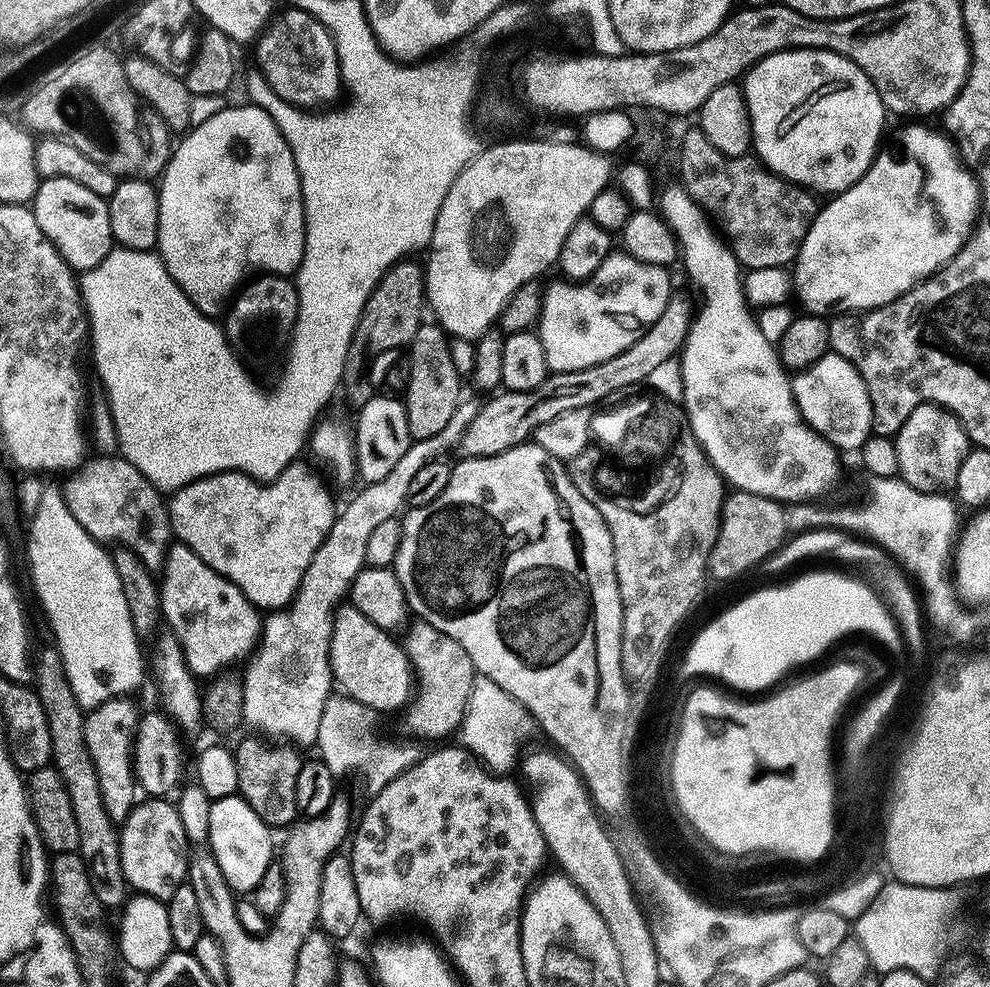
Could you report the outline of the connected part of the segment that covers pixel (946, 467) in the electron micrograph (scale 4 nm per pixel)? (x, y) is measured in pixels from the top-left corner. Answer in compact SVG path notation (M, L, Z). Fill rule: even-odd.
M924 404L902 426L900 435L895 437L899 475L914 490L929 494L944 494L955 485L959 478L964 459L970 451L970 441L958 417L935 404Z

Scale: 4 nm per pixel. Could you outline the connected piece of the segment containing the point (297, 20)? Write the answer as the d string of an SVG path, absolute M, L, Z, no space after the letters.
M292 6L289 12L281 11L260 33L256 48L258 70L266 82L286 103L305 110L320 110L342 93L340 59L332 36L313 18L312 13Z

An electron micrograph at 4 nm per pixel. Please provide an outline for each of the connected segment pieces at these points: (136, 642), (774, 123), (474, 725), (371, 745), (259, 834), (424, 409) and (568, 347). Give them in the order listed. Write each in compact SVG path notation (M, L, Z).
M59 491L48 492L41 498L40 504L35 509L32 526L30 529L30 537L32 536L32 584L36 587L36 596L40 599L40 604L44 607L44 612L48 615L48 620L52 623L52 632L56 635L58 651L60 657L64 659L64 669L68 675L70 686L74 690L74 694L78 698L81 708L91 710L102 706L106 702L116 700L119 696L131 697L132 692L136 692L140 688L140 683L144 680L144 668L146 672L146 656L140 653L140 645L142 640L135 632L134 622L131 620L130 607L127 605L126 596L123 593L122 582L119 581L118 570L115 569L115 562L110 555L109 549L105 545L99 544L88 528L83 528L74 520L74 515L67 508L63 497Z
M798 48L791 52L779 52L766 57L761 64L755 64L749 69L742 80L742 91L744 101L748 104L748 113L752 123L752 142L755 155L760 163L768 165L769 170L775 176L780 176L783 180L789 180L791 184L799 184L801 188L807 188L813 194L825 192L825 197L832 198L841 192L850 190L872 169L872 163L874 163L882 148L880 139L884 136L886 109L878 90L874 86L874 82L852 60L838 55L837 52L820 52L817 48Z
M477 675L467 714L458 734L463 747L476 756L493 775L507 779L514 774L512 772L515 768L517 771L520 747L531 738L534 730L536 731L536 723L527 708L506 695L497 683L491 682L490 678Z
M334 692L328 699L326 710L323 712L322 726L317 740L318 752L321 759L332 770L338 782L356 772L366 776L367 782L377 793L394 782L402 773L408 772L415 765L414 754L394 754L394 756L377 756L378 742L381 737L378 732L382 720L381 713L372 707L358 702L351 696Z
M237 794L215 801L210 810L209 840L210 851L216 856L218 866L222 868L227 882L236 894L255 893L258 882L266 878L266 870L274 862L272 856L273 829L268 827L258 814L246 803L243 796Z
M439 323L421 324L410 345L410 369L410 380L406 387L410 434L413 441L434 438L434 434L442 434L442 430L450 426L450 418L454 418L462 403L462 378L458 374L458 366L454 366L452 340Z
M623 255L609 256L591 280L563 282L543 293L538 335L553 373L585 372L599 364L608 365L637 344L662 318L674 295L671 274L652 264L656 262Z

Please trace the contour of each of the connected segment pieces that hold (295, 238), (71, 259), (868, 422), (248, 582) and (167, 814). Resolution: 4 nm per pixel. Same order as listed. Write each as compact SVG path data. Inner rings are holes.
M255 106L247 107L228 108L210 117L205 124L197 123L181 139L185 139L181 144L179 141L171 162L162 173L164 185L161 183L158 188L158 255L186 298L190 298L203 316L213 318L225 315L230 301L249 278L257 274L291 277L304 261L306 250L308 226L304 222L304 195L294 154L270 114Z
M70 178L44 180L34 201L34 211L42 234L46 234L73 272L83 274L106 262L114 247L107 199L78 186L78 182L70 182Z
M835 354L823 356L817 364L803 369L793 379L792 389L796 395L796 405L800 407L806 423L841 453L859 453L863 445L874 436L872 403L866 382L862 382L858 370L854 370L846 358Z
M304 463L291 464L270 484L261 484L242 472L220 472L181 488L170 500L175 539L194 550L194 554L198 554L198 558L202 558L206 566L241 588L257 609L269 608L267 611L272 614L287 609L296 599L306 572L310 570L310 564L314 562L318 550L336 525L338 507L332 501L331 490L324 485L323 478Z
M164 798L145 801L145 804L144 801L137 803L130 818L120 828L122 870L133 893L168 902L189 879L190 845L175 803Z

